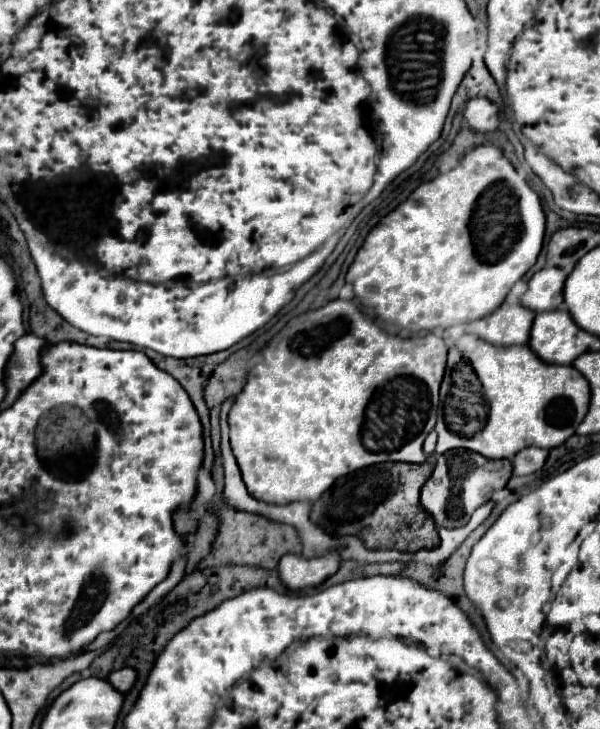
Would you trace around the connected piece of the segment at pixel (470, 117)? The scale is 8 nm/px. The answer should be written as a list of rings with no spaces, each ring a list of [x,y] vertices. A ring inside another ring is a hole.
[[[475,96],[465,106],[465,118],[475,132],[493,132],[499,126],[499,106],[483,96]]]

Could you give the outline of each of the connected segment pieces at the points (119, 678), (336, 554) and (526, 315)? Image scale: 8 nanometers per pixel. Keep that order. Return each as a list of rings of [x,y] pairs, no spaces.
[[[121,668],[121,670],[113,670],[109,676],[107,676],[107,682],[121,694],[129,692],[131,686],[135,684],[135,670],[131,668]]]
[[[335,548],[329,550],[329,554],[323,554],[321,558],[303,558],[297,554],[285,554],[277,570],[283,584],[289,590],[301,590],[325,582],[339,570],[339,564],[341,564],[341,552],[339,548]]]
[[[503,302],[489,316],[469,322],[465,330],[497,346],[525,344],[529,338],[533,318],[535,318],[535,312],[527,310],[525,306],[519,306],[519,302],[517,304]]]

